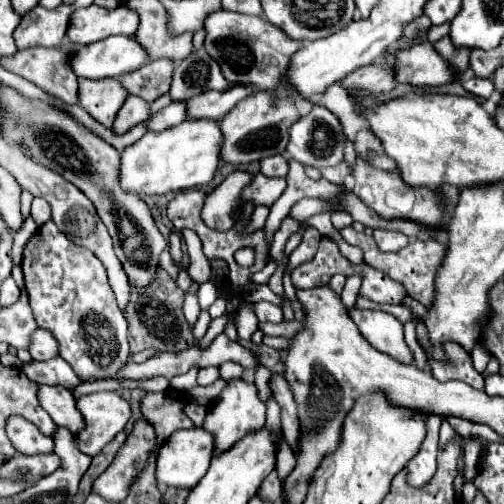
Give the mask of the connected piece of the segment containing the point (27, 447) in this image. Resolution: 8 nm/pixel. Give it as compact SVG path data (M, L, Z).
M10 417L8 419L8 429L6 429L12 445L16 451L24 455L34 455L34 453L52 453L52 439L44 437L36 425L22 417Z

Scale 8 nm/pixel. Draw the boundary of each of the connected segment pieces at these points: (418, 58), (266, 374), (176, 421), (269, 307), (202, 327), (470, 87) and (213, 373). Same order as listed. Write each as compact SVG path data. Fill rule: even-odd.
M424 41L402 51L394 51L394 79L412 87L436 87L454 81L454 71L434 51L432 43Z
M260 365L260 369L256 369L254 375L256 375L254 383L256 383L256 387L258 387L260 397L262 397L264 401L268 401L268 397L270 397L270 393L272 393L272 389L268 387L268 381L270 381L270 377L272 377L272 371L270 371L268 367Z
M146 393L142 399L142 413L156 429L160 441L166 441L178 429L192 429L194 423L182 411L184 399L170 401L166 393Z
M260 301L260 303L254 305L254 311L256 311L258 321L270 321L270 323L280 323L282 321L282 309L274 303Z
M204 309L204 311L200 311L200 315L198 315L198 321L196 321L196 325L194 325L194 337L196 339L200 339L204 333L206 333L206 329L208 329L208 325L210 325L210 313Z
M472 77L472 79L462 79L460 83L462 83L462 87L464 87L468 93L472 93L472 95L476 95L476 97L484 97L484 99L488 99L488 97L492 95L492 91L494 91L492 79Z
M204 367L204 369L200 369L200 373L198 373L198 385L202 385L202 387L212 385L216 379L220 379L218 367Z

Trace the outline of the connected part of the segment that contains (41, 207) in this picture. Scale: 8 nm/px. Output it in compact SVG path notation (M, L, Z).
M36 197L36 199L32 201L32 219L36 221L36 225L38 225L38 227L44 225L46 221L50 221L50 217L52 217L52 211L50 211L48 201Z

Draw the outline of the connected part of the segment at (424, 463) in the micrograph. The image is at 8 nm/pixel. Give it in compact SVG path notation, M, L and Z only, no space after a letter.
M430 415L426 419L426 439L422 443L420 453L406 465L408 483L414 487L426 485L436 471L436 447L438 447L438 429L442 419L438 415Z

